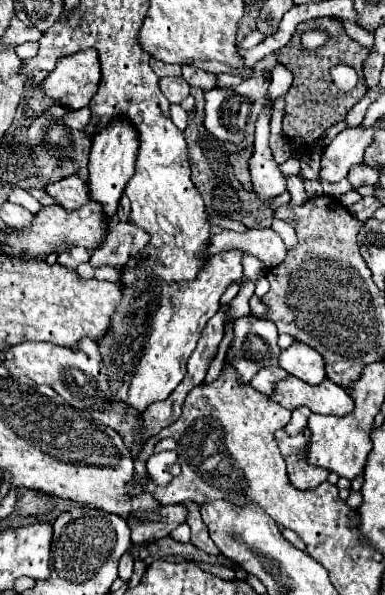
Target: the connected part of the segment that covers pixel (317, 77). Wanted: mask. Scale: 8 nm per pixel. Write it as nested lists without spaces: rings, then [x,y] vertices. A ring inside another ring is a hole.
[[[317,18],[317,20],[307,20],[307,22],[297,24],[297,30],[293,32],[289,44],[285,48],[281,48],[281,52],[277,56],[277,60],[281,64],[285,64],[291,72],[295,72],[295,82],[291,84],[289,92],[285,94],[287,106],[285,106],[285,118],[283,118],[283,134],[287,134],[289,140],[293,140],[293,142],[301,140],[299,148],[305,148],[309,152],[313,148],[313,144],[319,138],[323,138],[323,134],[333,124],[337,124],[339,120],[345,120],[347,108],[339,104],[341,94],[331,82],[329,68],[335,64],[349,64],[359,72],[359,76],[363,76],[363,66],[365,66],[367,56],[369,56],[369,50],[347,36],[339,18]],[[311,28],[327,30],[331,34],[331,42],[327,42],[327,46],[323,46],[319,50],[301,48],[299,38],[305,30],[311,30]]]

